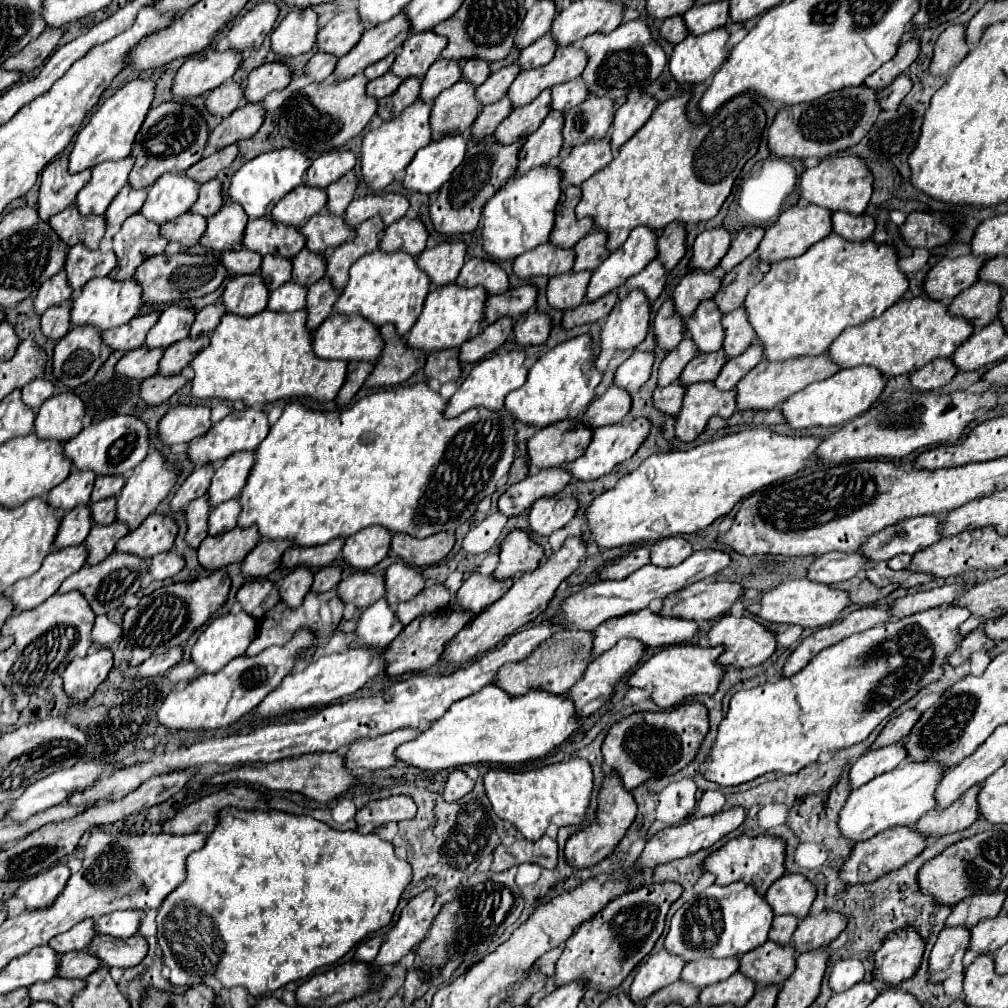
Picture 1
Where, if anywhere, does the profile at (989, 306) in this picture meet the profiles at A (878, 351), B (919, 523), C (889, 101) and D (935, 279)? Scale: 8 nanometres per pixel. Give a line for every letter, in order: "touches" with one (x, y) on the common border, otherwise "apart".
A: touches (962, 316)
B: apart
C: apart
D: touches (963, 290)

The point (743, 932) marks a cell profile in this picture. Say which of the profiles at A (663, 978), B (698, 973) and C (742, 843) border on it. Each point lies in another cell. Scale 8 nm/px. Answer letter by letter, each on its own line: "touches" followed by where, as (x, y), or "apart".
A: touches (676, 954)
B: touches (713, 957)
C: touches (742, 880)

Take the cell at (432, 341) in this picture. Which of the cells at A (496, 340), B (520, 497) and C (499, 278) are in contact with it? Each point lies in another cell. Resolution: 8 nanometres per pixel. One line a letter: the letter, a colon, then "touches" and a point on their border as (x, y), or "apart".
A: touches (470, 337)
B: apart
C: touches (472, 285)

